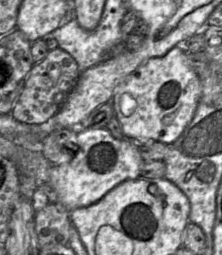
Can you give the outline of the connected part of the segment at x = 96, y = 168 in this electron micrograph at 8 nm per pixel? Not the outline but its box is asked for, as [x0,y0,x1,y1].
[50,128,143,212]

